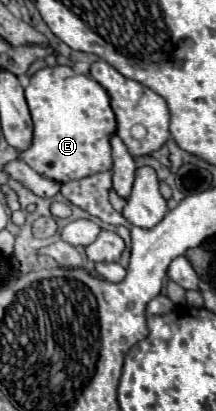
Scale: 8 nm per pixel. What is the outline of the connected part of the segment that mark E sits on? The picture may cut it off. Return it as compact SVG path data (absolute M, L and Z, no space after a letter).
M69 66L37 70L25 88L25 100L33 118L33 146L19 152L19 160L41 176L59 184L91 176L111 168L109 136L117 130L109 96L91 76L75 74Z

